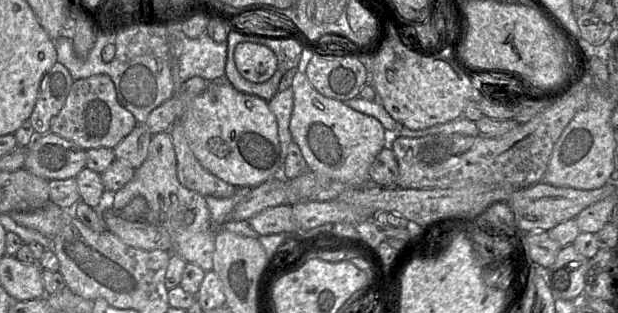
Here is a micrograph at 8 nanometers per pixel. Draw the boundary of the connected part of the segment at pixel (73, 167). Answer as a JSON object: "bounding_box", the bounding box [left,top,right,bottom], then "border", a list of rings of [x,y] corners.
{"bounding_box":[24,131,86,181],"border":[[[51,131],[37,135],[26,147],[24,169],[48,181],[75,178],[85,167],[86,150]]]}

